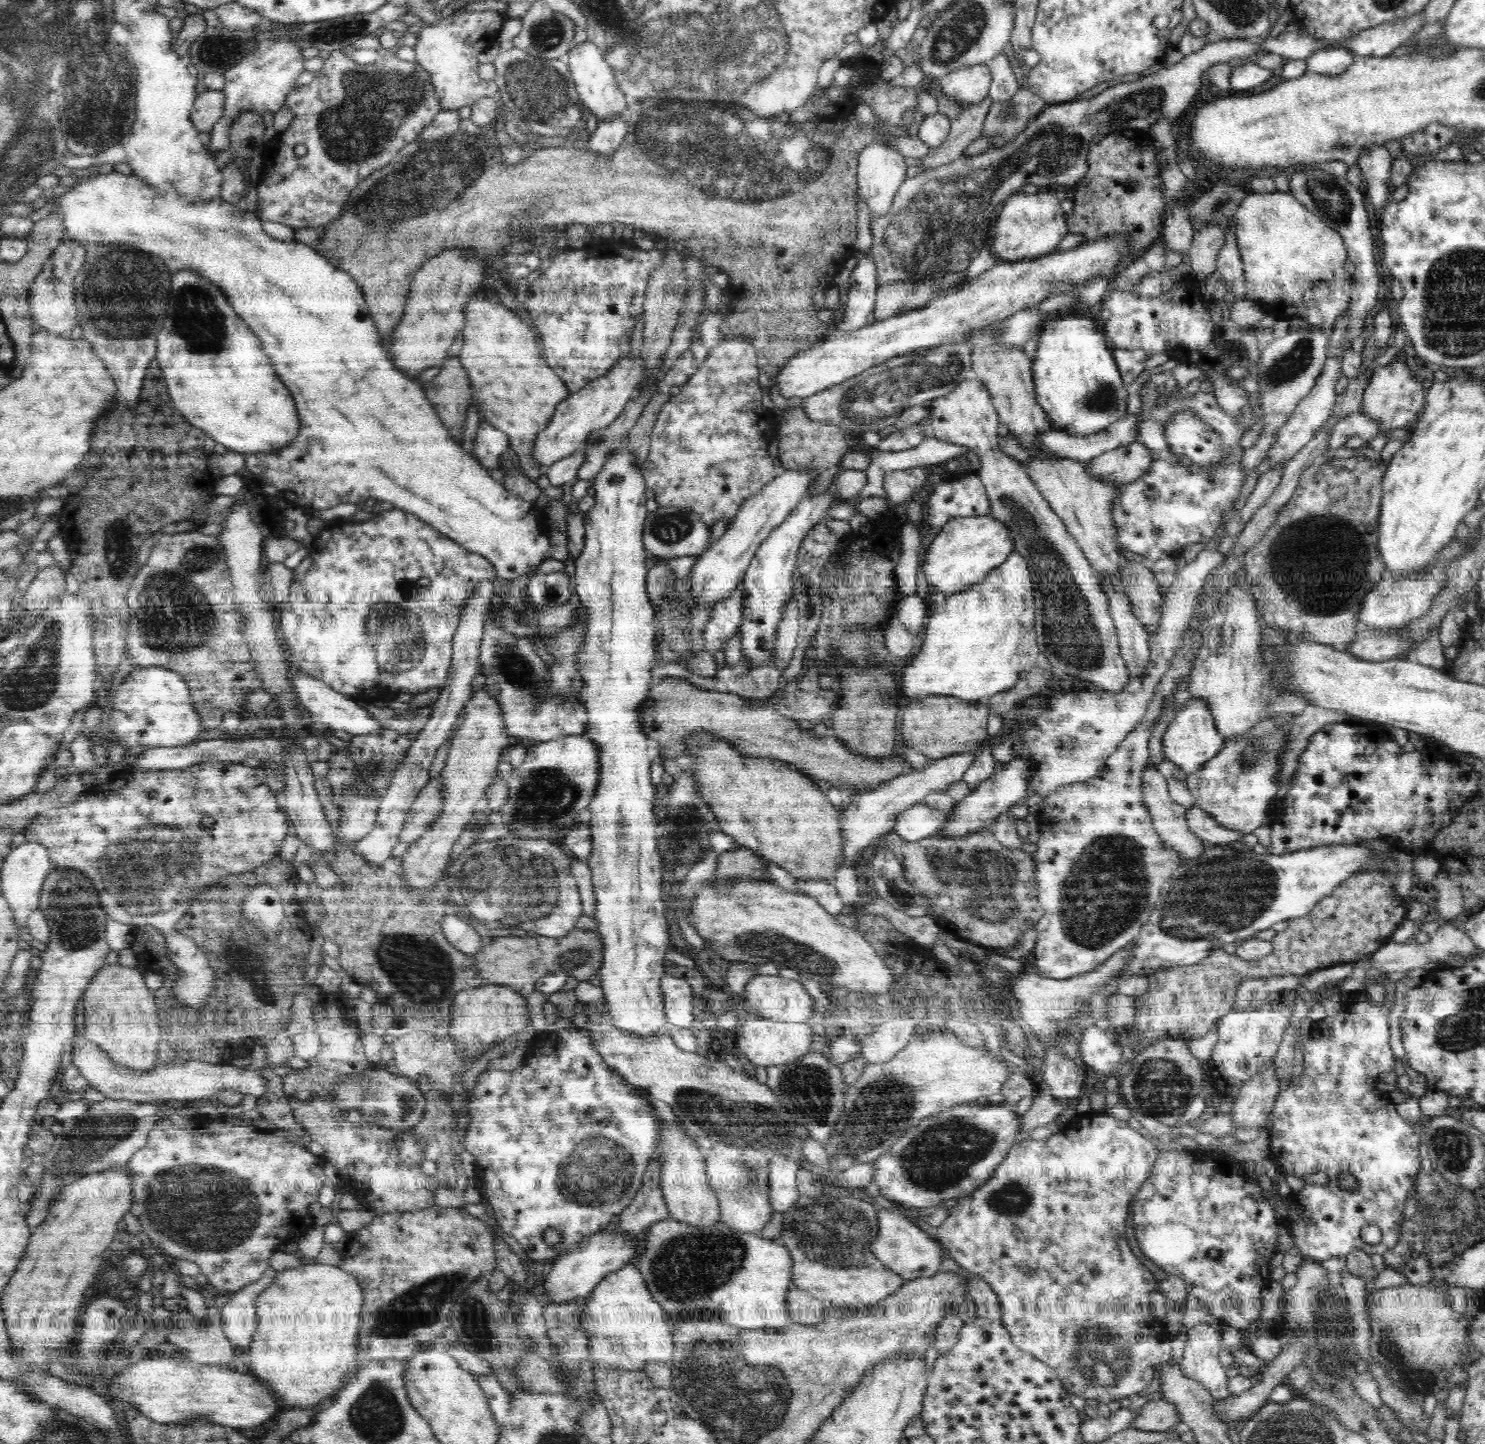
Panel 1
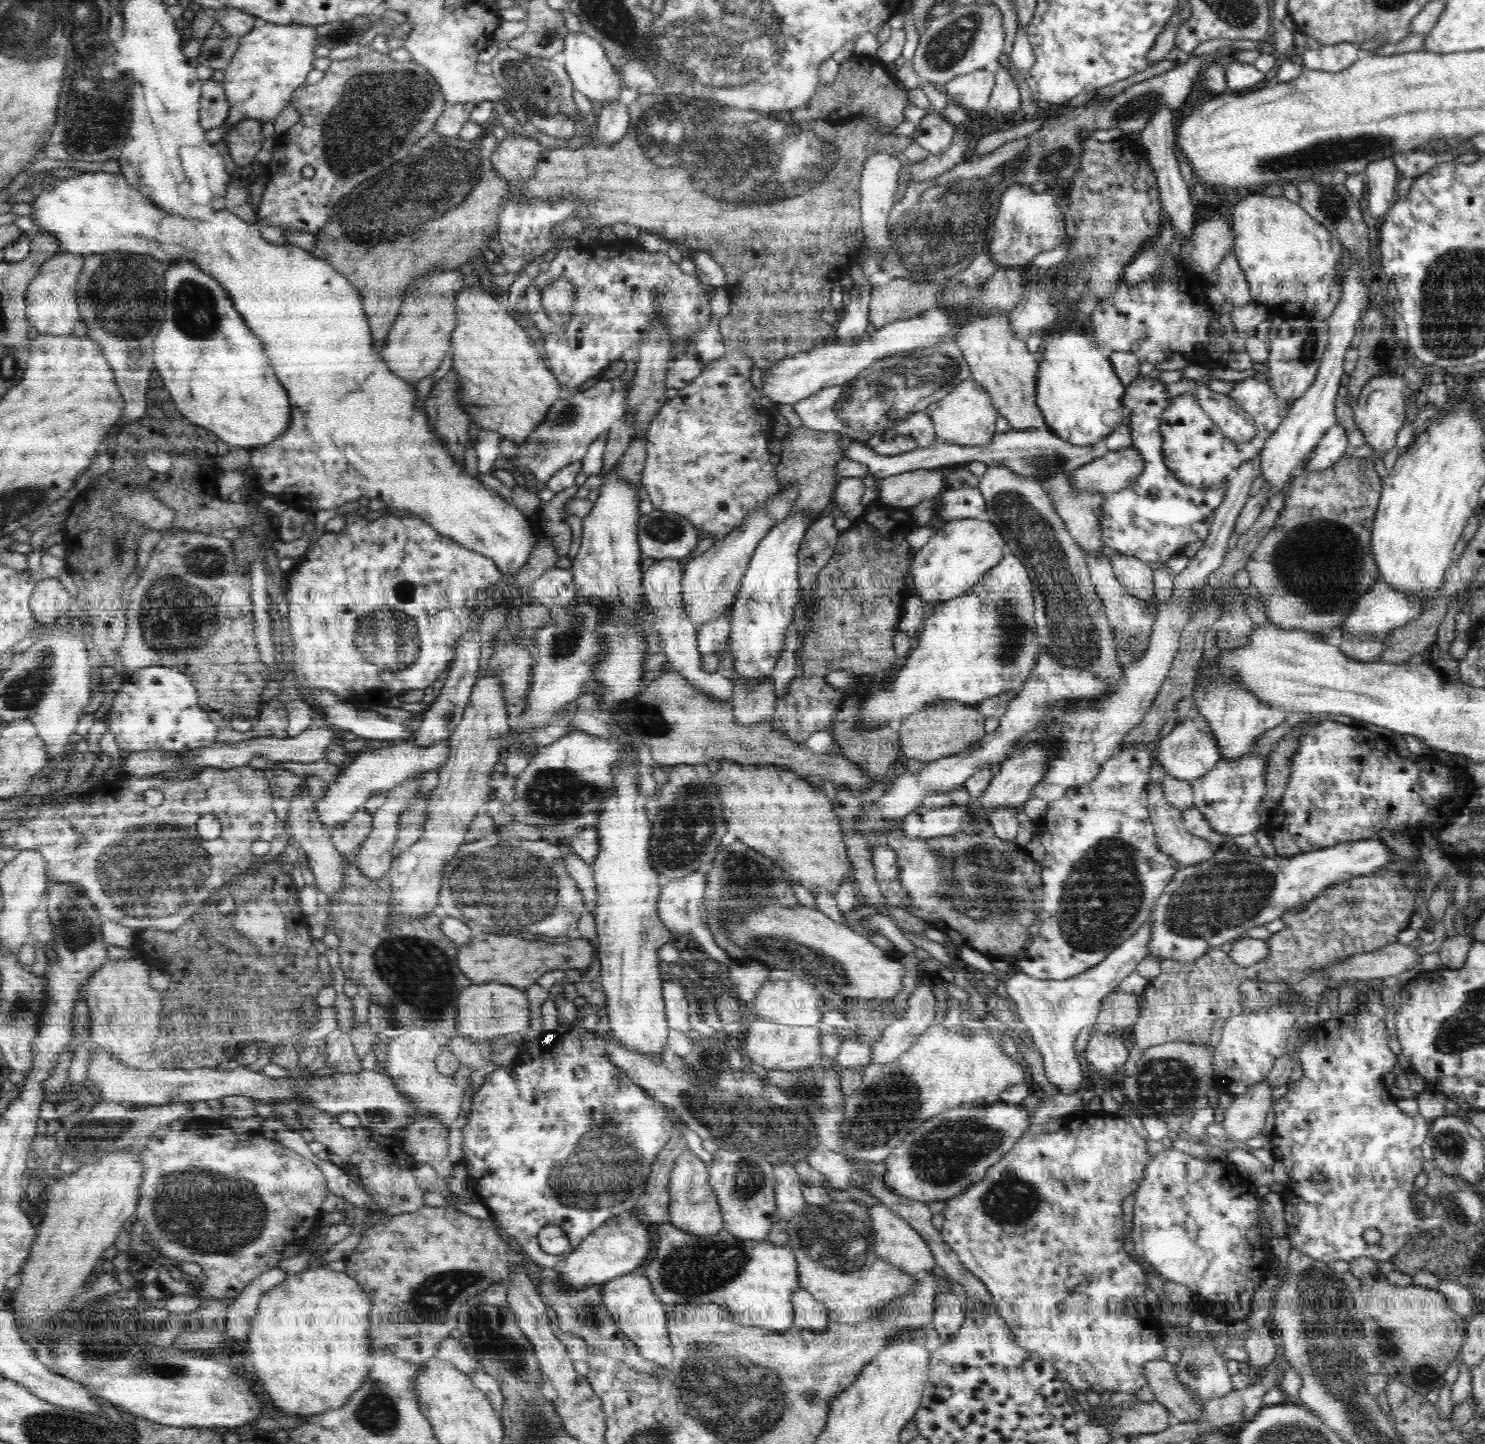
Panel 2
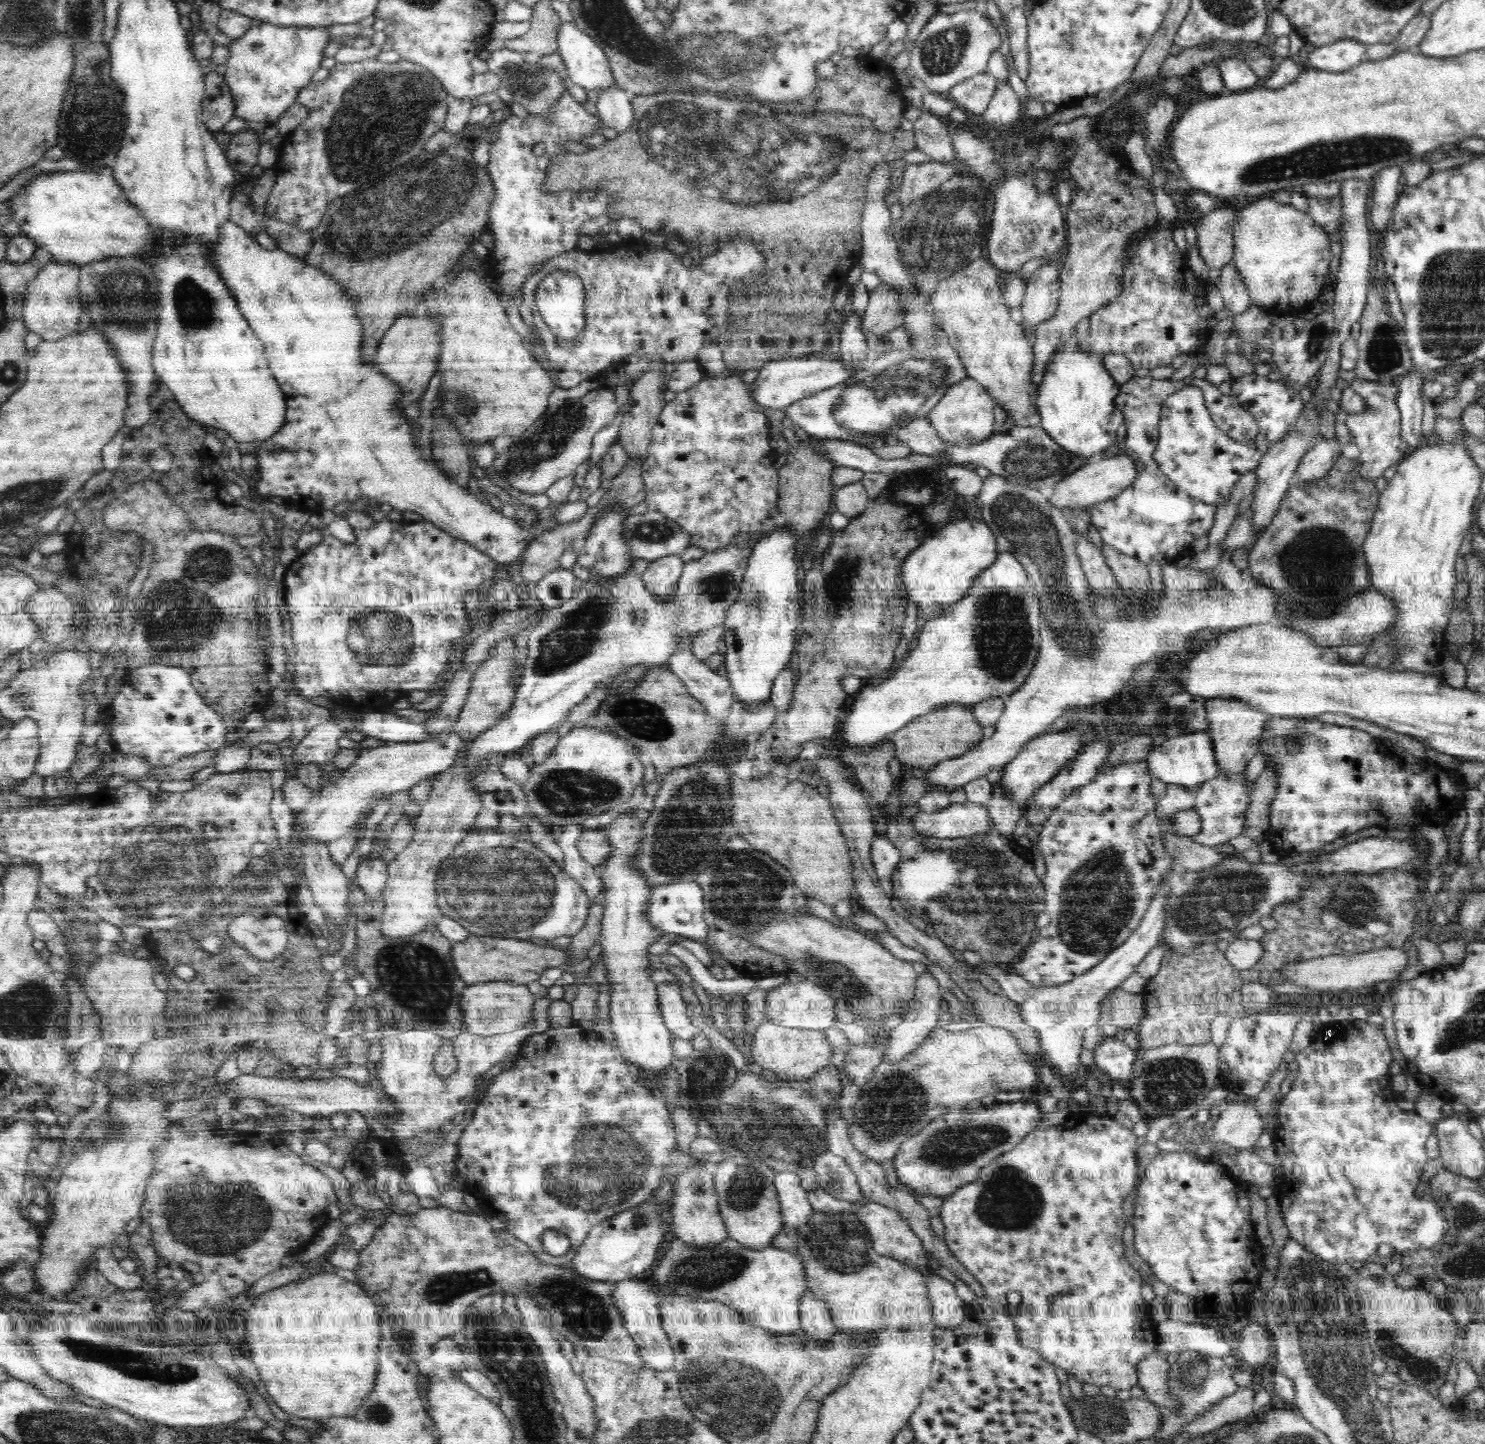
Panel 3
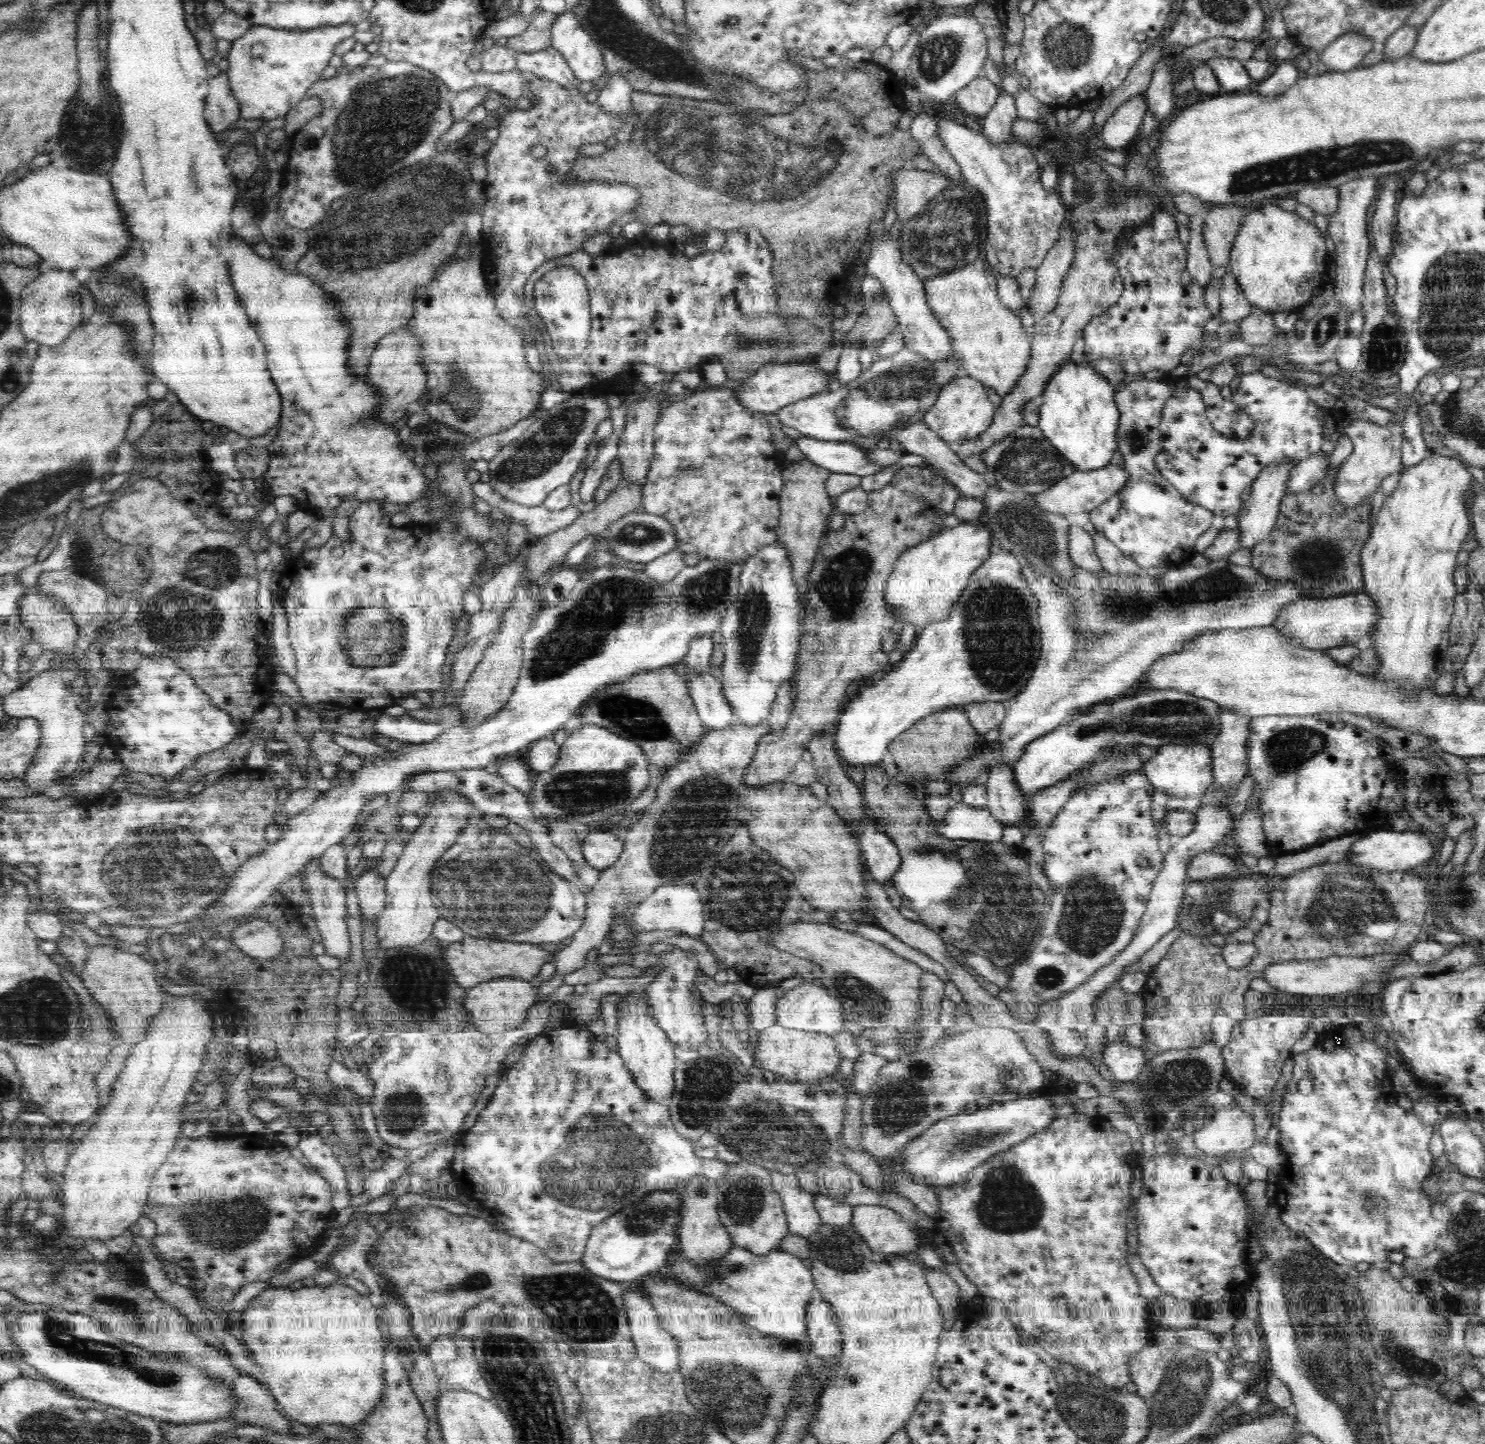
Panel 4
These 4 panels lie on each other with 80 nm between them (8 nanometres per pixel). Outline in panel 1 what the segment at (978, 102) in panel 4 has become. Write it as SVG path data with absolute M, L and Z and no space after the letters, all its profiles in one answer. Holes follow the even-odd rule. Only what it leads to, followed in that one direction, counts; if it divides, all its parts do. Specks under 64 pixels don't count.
M988 64L966 66L936 81L944 95L961 105L978 104L989 96L992 76Z

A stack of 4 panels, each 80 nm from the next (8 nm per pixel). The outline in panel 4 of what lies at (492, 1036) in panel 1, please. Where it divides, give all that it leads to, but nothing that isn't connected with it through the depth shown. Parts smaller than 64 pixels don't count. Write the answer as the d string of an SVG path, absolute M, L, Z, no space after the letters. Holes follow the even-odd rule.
M496 978L467 989L464 1008L471 1016L470 1021L484 1034L503 1033L524 1024L528 1009L537 1002L537 991L530 981L516 978Z

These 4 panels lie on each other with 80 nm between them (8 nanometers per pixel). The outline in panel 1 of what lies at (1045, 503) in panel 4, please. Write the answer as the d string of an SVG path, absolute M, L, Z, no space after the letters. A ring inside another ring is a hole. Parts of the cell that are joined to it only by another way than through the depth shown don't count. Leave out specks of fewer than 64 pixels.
M1136 440L1092 459L1088 473L1110 485L1126 485L1138 480L1150 466L1152 453Z

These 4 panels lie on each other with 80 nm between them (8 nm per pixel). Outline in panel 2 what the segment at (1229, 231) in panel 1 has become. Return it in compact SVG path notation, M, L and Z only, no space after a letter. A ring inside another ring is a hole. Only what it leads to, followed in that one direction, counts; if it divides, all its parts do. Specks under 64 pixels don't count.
M1230 252L1220 262L1215 274L1217 275L1216 284L1226 296L1226 300L1231 302L1235 308L1252 302L1245 274L1234 252Z

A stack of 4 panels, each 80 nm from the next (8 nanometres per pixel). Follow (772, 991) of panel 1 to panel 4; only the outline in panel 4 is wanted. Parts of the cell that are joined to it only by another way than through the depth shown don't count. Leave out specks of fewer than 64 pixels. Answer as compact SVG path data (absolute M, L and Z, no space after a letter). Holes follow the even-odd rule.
M805 982L785 994L778 994L778 1000L776 1000L775 1020L784 1028L806 1032L813 1031L814 1033L831 1036L836 1032L846 1030L845 1019L841 1001L828 994L824 987L818 987L810 982Z

